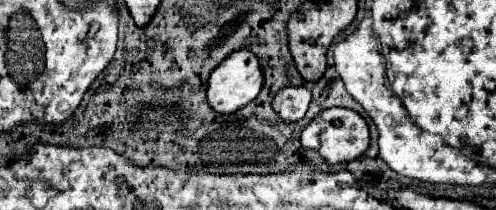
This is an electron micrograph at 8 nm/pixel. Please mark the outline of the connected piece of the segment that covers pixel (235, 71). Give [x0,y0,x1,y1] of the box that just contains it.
[207,49,263,113]

